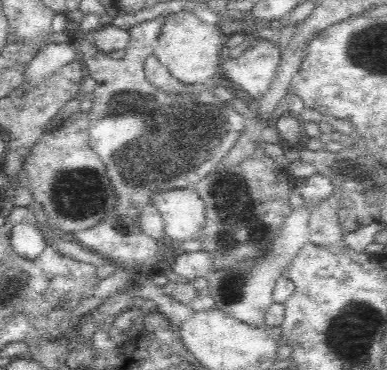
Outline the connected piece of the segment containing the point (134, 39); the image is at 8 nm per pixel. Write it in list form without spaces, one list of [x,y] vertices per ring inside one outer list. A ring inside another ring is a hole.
[[[156,17],[156,19],[151,19],[150,21],[145,21],[144,23],[139,23],[138,25],[134,25],[134,27],[131,27],[129,29],[129,41],[125,47],[125,56],[122,59],[109,58],[108,54],[100,51],[90,38],[88,38],[88,41],[82,41],[82,43],[78,45],[78,49],[76,49],[77,51],[80,51],[78,55],[82,55],[79,59],[84,64],[84,67],[87,68],[88,75],[96,80],[96,87],[93,94],[90,95],[92,106],[88,115],[89,144],[90,147],[100,155],[102,163],[106,165],[108,177],[110,177],[110,181],[112,181],[112,186],[114,187],[114,193],[116,193],[116,207],[114,207],[114,211],[112,211],[108,217],[104,217],[98,225],[94,225],[94,227],[85,230],[80,229],[80,231],[76,231],[74,235],[76,235],[76,239],[78,239],[76,243],[82,243],[84,247],[90,247],[88,250],[94,253],[100,253],[100,255],[104,255],[106,259],[116,261],[116,263],[120,263],[120,265],[124,265],[126,268],[128,268],[128,265],[152,265],[158,261],[157,247],[159,241],[145,235],[142,232],[142,228],[140,228],[140,222],[138,222],[140,221],[141,210],[145,206],[153,205],[152,191],[168,191],[168,189],[174,189],[174,179],[178,179],[178,185],[184,185],[184,189],[195,189],[194,183],[198,183],[198,179],[202,179],[204,175],[208,175],[208,171],[218,168],[218,163],[221,163],[221,160],[228,151],[232,149],[232,145],[236,143],[236,139],[240,137],[240,133],[242,133],[245,127],[244,116],[240,115],[240,113],[236,113],[236,111],[232,109],[230,103],[220,101],[220,99],[212,93],[212,89],[200,89],[198,86],[198,88],[192,88],[192,91],[188,91],[188,93],[172,95],[172,93],[158,89],[158,87],[152,85],[148,81],[148,78],[145,76],[144,62],[149,55],[153,54],[153,48],[157,45],[157,39],[162,31],[164,22],[162,17]]]

